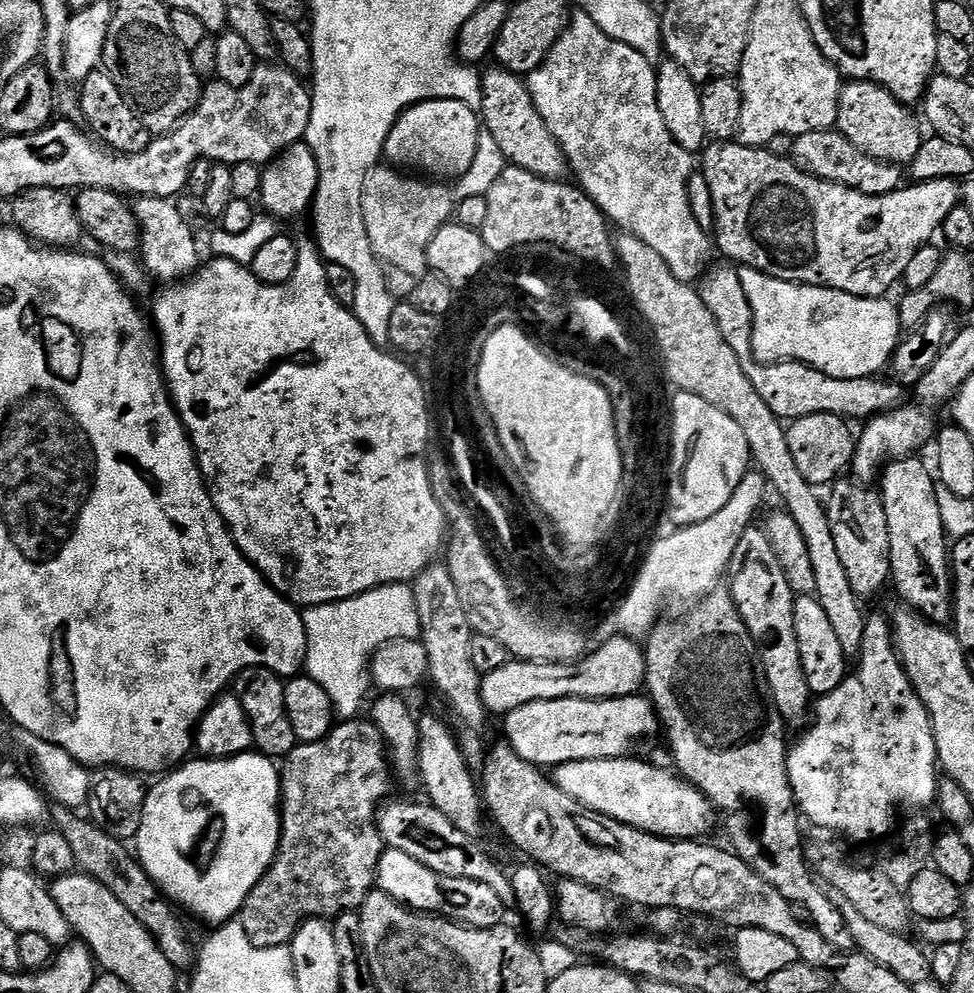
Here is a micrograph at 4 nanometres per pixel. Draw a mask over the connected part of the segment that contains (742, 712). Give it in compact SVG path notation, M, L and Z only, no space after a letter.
M715 590L705 596L685 620L677 624L660 622L652 629L644 655L646 674L643 683L647 695L663 731L668 731L667 747L675 771L703 792L714 808L732 815L728 820L727 841L731 851L741 856L759 876L774 886L774 890L778 890L778 894L782 894L782 898L799 909L830 946L851 952L856 948L854 934L850 934L850 926L846 926L838 906L834 906L831 895L822 887L805 856L806 840L800 837L802 817L788 781L790 740L784 737L784 719L778 714L778 706L774 706L754 638L750 630L746 630L742 614L738 614L731 591L722 591Z

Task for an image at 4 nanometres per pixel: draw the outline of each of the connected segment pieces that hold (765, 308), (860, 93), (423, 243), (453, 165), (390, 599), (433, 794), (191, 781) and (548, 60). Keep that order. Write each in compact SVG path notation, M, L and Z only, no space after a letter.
M741 267L740 277L742 290L750 298L752 349L761 364L795 362L808 364L830 378L866 380L883 373L896 353L902 325L891 299L791 284L753 268Z
M848 80L840 90L835 131L850 138L850 142L854 142L862 154L870 154L870 158L908 166L926 139L925 133L920 133L921 121L918 116L916 121L912 112L915 111L909 105L894 98L882 85L869 80Z
M377 166L368 172L362 198L362 218L366 222L370 246L381 265L397 268L402 275L411 278L429 275L430 242L434 234L453 219L458 203L453 189L444 184L447 183L405 174L392 166Z
M424 100L421 104L414 104L407 108L396 119L396 125L392 127L384 143L383 159L389 165L399 166L404 170L415 170L417 173L427 174L432 178L448 178L444 176L459 178L466 174L466 170L470 169L470 164L474 161L481 129L482 120L477 109L457 100Z
M387 584L349 600L314 604L305 607L302 615L308 635L306 675L330 694L335 715L340 718L359 717L364 699L365 704L369 699L372 653L391 640L414 640L420 634L418 606L408 584Z
M420 716L418 723L418 738L420 739L420 759L418 761L418 777L428 787L427 799L430 804L442 812L460 830L470 836L479 837L480 833L480 810L482 814L482 796L478 791L474 772L468 769L469 757L464 755L464 750L458 736L451 732L436 716Z
M253 750L232 756L228 760L189 759L175 770L169 771L163 778L157 779L160 781L156 785L153 783L149 787L146 806L142 810L142 826L134 841L134 855L146 870L148 877L155 882L156 887L164 893L169 901L175 902L181 909L184 907L186 911L193 912L198 919L205 920L208 924L216 924L212 926L223 926L239 913L250 890L254 890L254 886L258 886L258 882L274 862L276 851L280 845L280 773L281 769L277 767L271 756L262 756Z
M576 10L571 13L568 29L558 38L558 42L552 47L550 54L542 62L542 66L538 70L528 73L526 83L530 90L530 98L534 102L538 114L542 114L542 122L546 122L550 134L554 134L558 146L564 151L564 157L568 160L571 175L573 172L577 176L575 179L578 181L579 187L584 189L585 194L603 210L605 216L615 227L617 224L620 230L623 230L627 235L642 238L642 242L646 242L646 246L652 247L662 257L662 262L666 262L666 266L670 266L670 274L674 274L674 278L678 278L687 284L699 281L701 274L708 269L709 264L713 263L714 244L709 233L704 232L702 226L698 226L694 214L690 214L688 183L694 174L694 168L692 168L694 156L693 153L682 150L682 146L678 146L678 142L674 142L674 134L670 134L670 130L666 130L662 110L658 110L658 82L656 81L656 68L653 61L647 60L642 54L638 54L638 50L634 50L617 40L611 40L600 29L598 22L594 22L594 18L590 18L585 12Z

